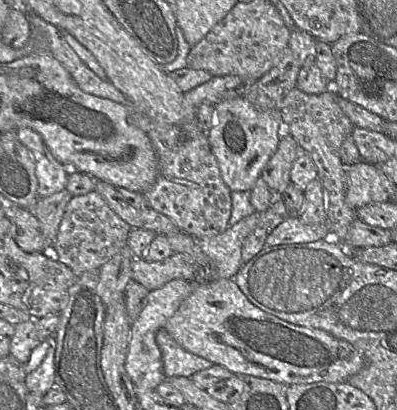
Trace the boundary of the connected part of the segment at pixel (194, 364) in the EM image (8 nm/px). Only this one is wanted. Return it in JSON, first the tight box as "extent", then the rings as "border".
{"extent":[156,330,213,378],"border":[[[165,330],[156,334],[156,343],[161,351],[165,378],[192,377],[198,371],[210,368],[213,363],[182,348]]]}

